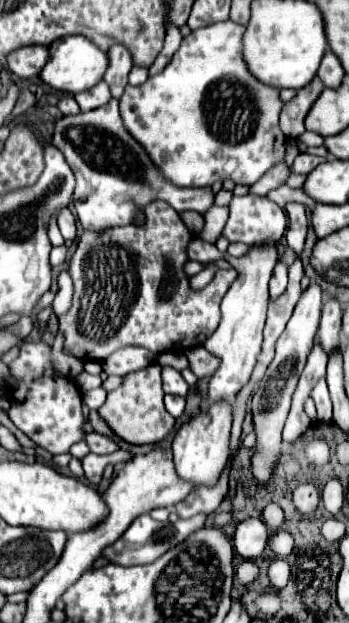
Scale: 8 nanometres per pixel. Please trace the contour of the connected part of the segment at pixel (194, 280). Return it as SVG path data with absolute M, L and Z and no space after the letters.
M207 267L207 269L203 269L201 273L197 273L197 275L193 275L191 279L189 279L189 287L193 289L193 291L201 291L211 279L213 279L213 275L215 275L215 269L217 267Z

